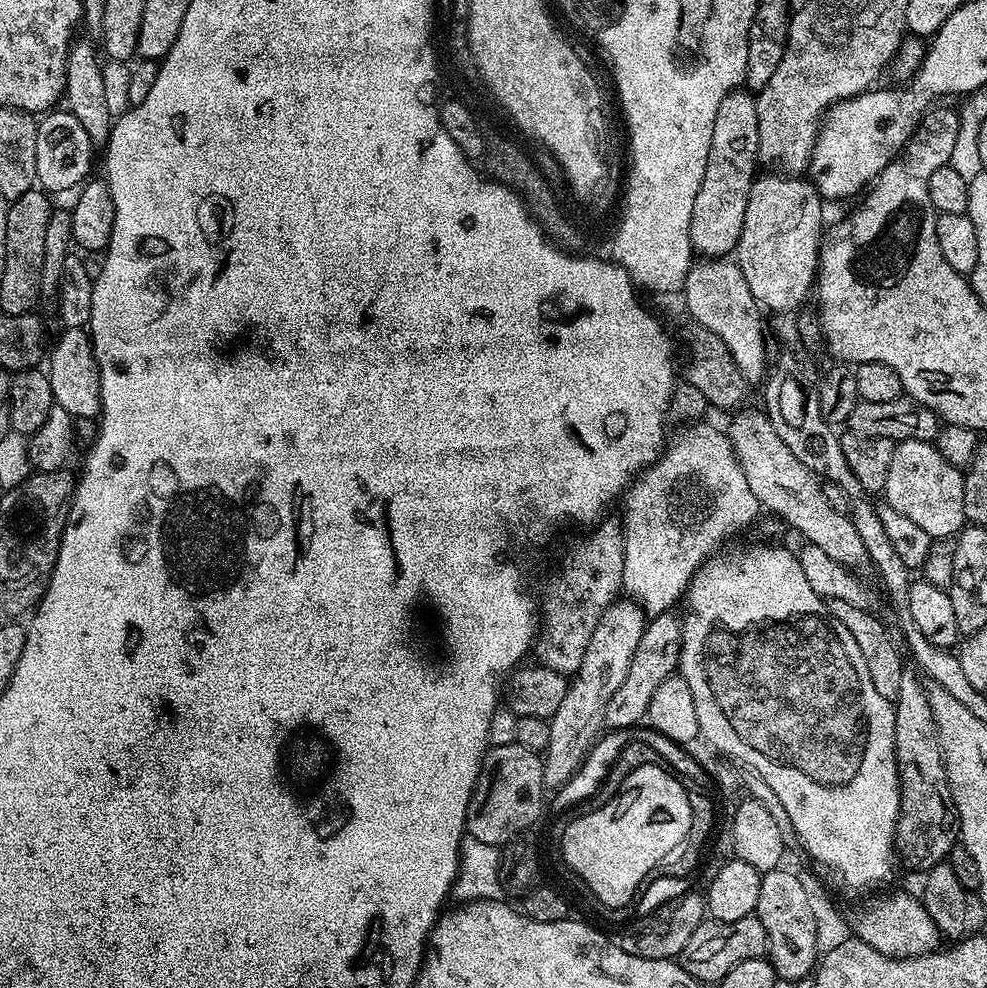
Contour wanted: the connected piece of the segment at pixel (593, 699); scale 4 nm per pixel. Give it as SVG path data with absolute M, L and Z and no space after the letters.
M628 598L617 599L604 611L602 618L598 618L598 626L594 626L590 646L586 646L586 654L582 654L582 666L571 677L565 698L560 702L557 712L548 720L550 746L542 753L545 789L557 790L563 787L578 771L592 745L601 735L604 711L610 698L614 698L614 693L618 691L618 686L626 682L628 667L634 658L634 650L638 650L645 623L644 609Z

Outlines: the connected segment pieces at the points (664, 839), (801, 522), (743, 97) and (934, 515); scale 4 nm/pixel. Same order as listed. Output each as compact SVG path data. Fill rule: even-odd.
M656 764L634 769L616 796L564 828L560 852L568 863L567 871L582 878L605 909L626 907L642 888L646 874L655 873L659 864L683 840L689 839L692 830L689 789L683 788L667 767Z
M764 410L758 412L735 413L732 425L726 428L728 441L732 443L734 454L742 466L742 474L746 474L746 483L754 498L758 498L761 509L781 516L796 532L801 532L807 543L818 546L818 550L826 550L834 562L843 568L860 570L869 563L866 546L858 536L854 522L849 515L835 513L830 508L821 481L817 475L807 469L802 462L794 458L788 446L771 425L770 418Z
M748 90L731 92L722 100L722 106L718 106L714 134L710 134L706 174L702 174L702 186L698 198L694 198L694 214L690 214L688 237L697 257L724 258L735 253L742 222L746 222L746 206L752 181L758 175L759 159L756 96Z
M902 440L897 443L894 458L890 461L890 475L882 496L898 514L910 518L914 526L926 530L934 538L955 537L966 521L962 510L964 472L950 466L936 449L935 443L927 440Z

